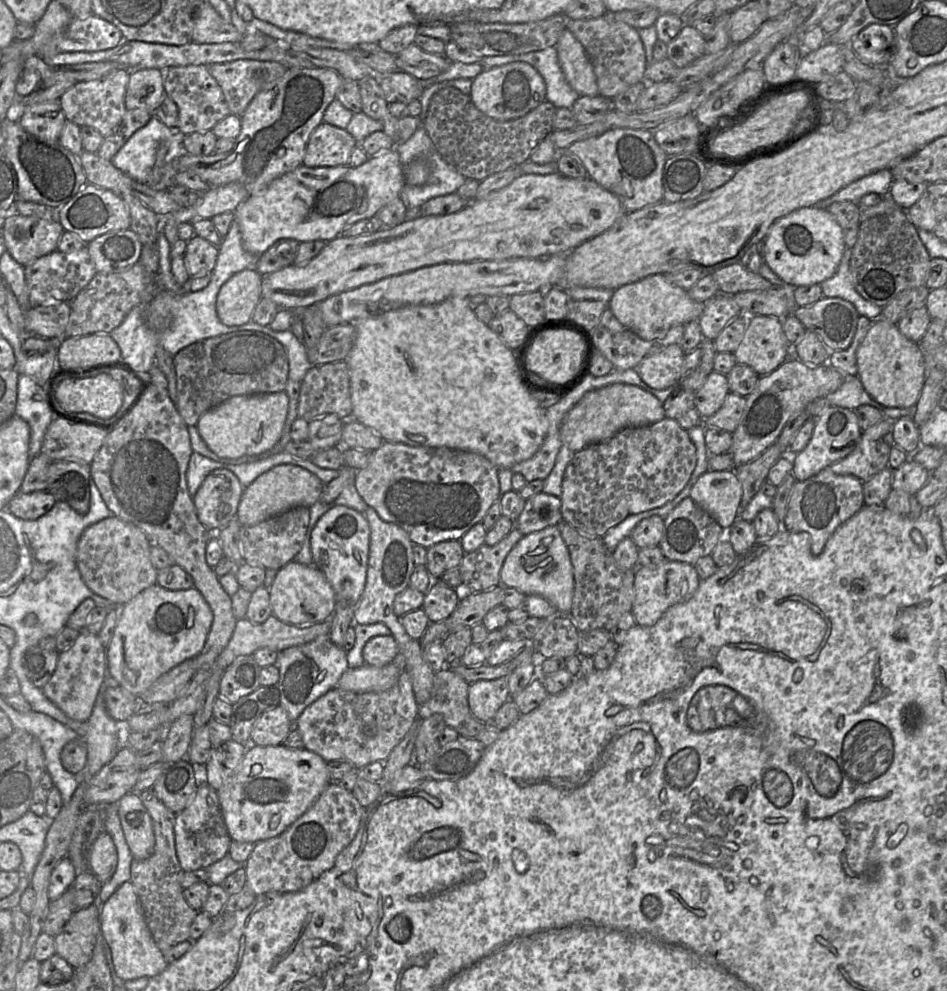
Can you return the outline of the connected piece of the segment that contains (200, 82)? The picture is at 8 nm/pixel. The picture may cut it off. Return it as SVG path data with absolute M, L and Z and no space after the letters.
M207 65L175 66L164 71L165 95L170 97L178 108L177 128L188 135L194 132L207 132L223 118L230 115L221 87L210 74Z

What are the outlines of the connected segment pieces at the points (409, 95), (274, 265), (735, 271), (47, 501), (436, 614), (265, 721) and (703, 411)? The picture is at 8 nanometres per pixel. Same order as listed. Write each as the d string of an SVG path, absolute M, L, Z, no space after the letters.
M394 71L379 76L380 87L388 103L403 102L406 105L419 99L425 87L422 80L403 71Z
M281 239L257 257L254 268L262 276L266 276L272 272L292 265L298 246L299 242L296 240Z
M740 263L719 268L712 273L712 277L717 283L719 293L723 294L763 291L775 287L758 273L751 272Z
M47 491L18 492L6 509L20 519L36 520L51 510L55 502L53 495Z
M434 580L425 594L422 609L430 622L442 622L455 611L461 598L461 590L449 587L440 580Z
M278 705L264 712L254 724L251 740L258 746L279 746L293 729L286 710Z
M712 371L695 393L695 408L704 419L715 414L730 393L727 375Z

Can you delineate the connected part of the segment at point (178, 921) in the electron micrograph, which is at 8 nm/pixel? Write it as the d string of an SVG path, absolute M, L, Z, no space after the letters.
M152 788L139 793L153 826L155 846L153 854L144 860L133 859L130 881L135 888L148 928L158 948L165 953L174 945L190 939L191 925L199 913L184 897L181 877L184 873L175 849L174 823L176 814L155 795Z

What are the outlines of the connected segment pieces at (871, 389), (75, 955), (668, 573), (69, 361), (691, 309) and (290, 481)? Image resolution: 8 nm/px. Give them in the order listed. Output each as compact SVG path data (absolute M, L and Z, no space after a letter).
M882 319L873 323L857 352L857 376L865 391L878 403L896 408L914 408L925 380L925 364L919 345L907 339L898 326Z
M98 902L78 909L66 923L63 931L55 937L56 954L66 960L74 969L87 964L93 954L98 935L100 934L100 906Z
M665 560L656 568L638 566L635 570L635 599L632 613L636 625L653 626L673 605L691 599L700 585L700 578L694 565Z
M108 333L63 337L57 348L57 366L80 367L121 360L121 351Z
M663 274L649 275L614 290L607 308L618 321L646 341L665 338L671 327L698 320L704 303L693 300L688 291L668 282Z
M292 464L275 466L244 489L236 517L243 526L253 526L294 507L311 507L321 499L324 487L316 475L302 467Z

